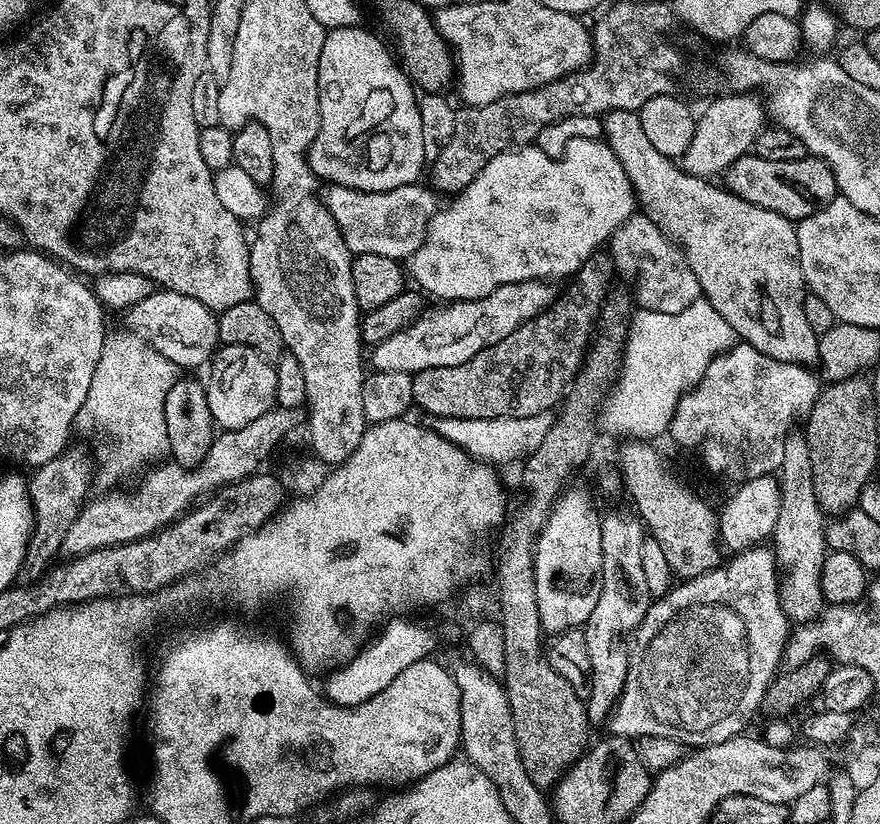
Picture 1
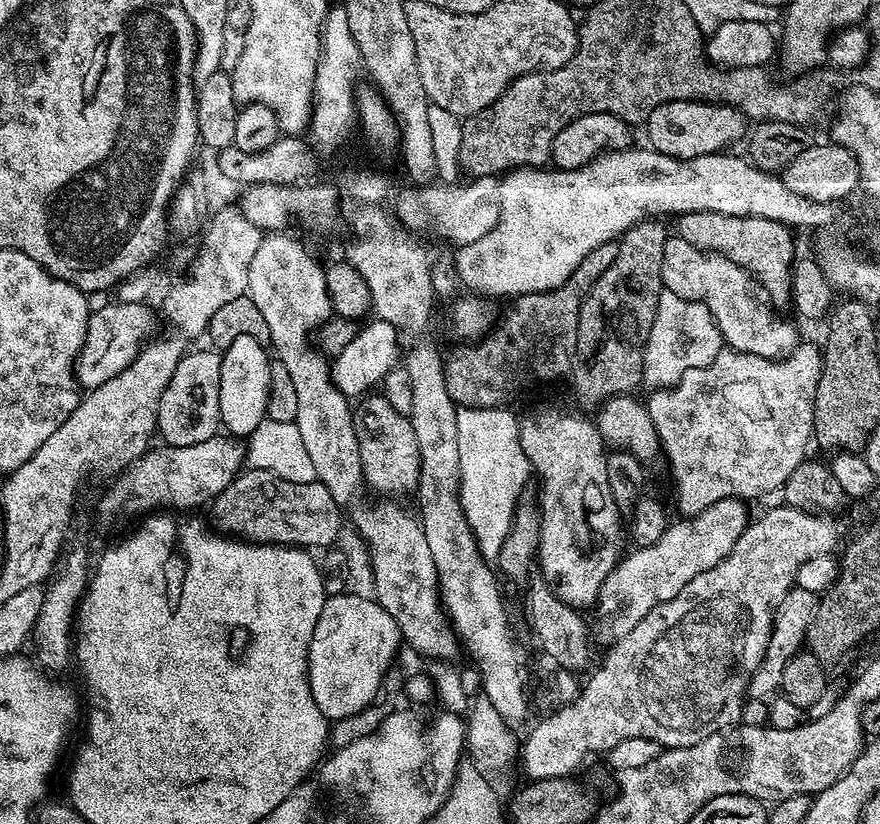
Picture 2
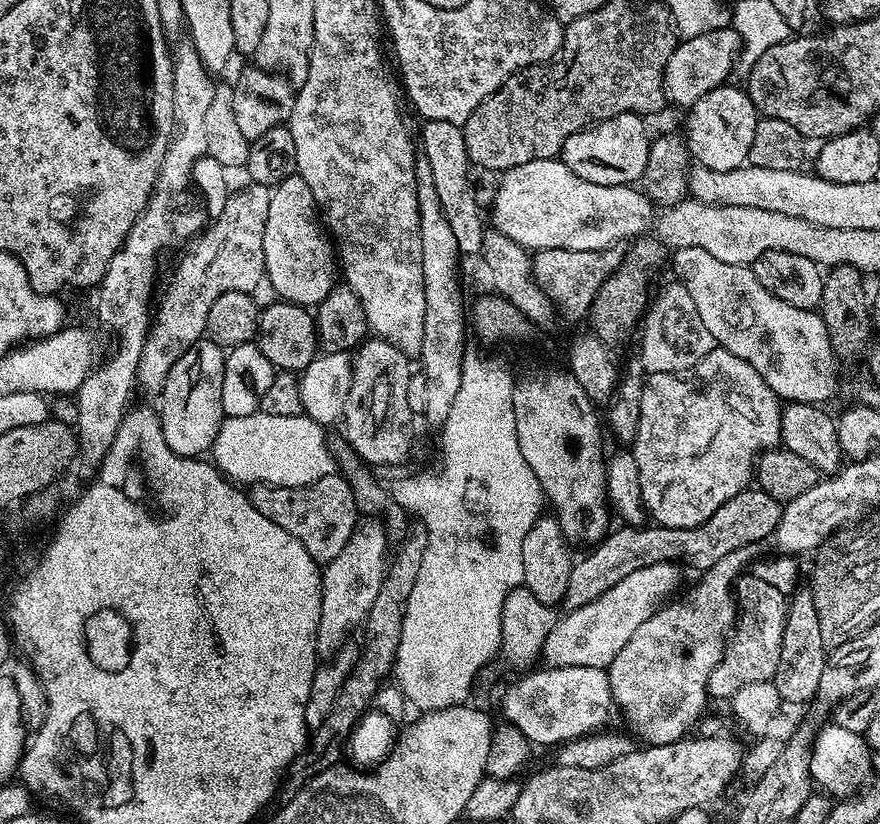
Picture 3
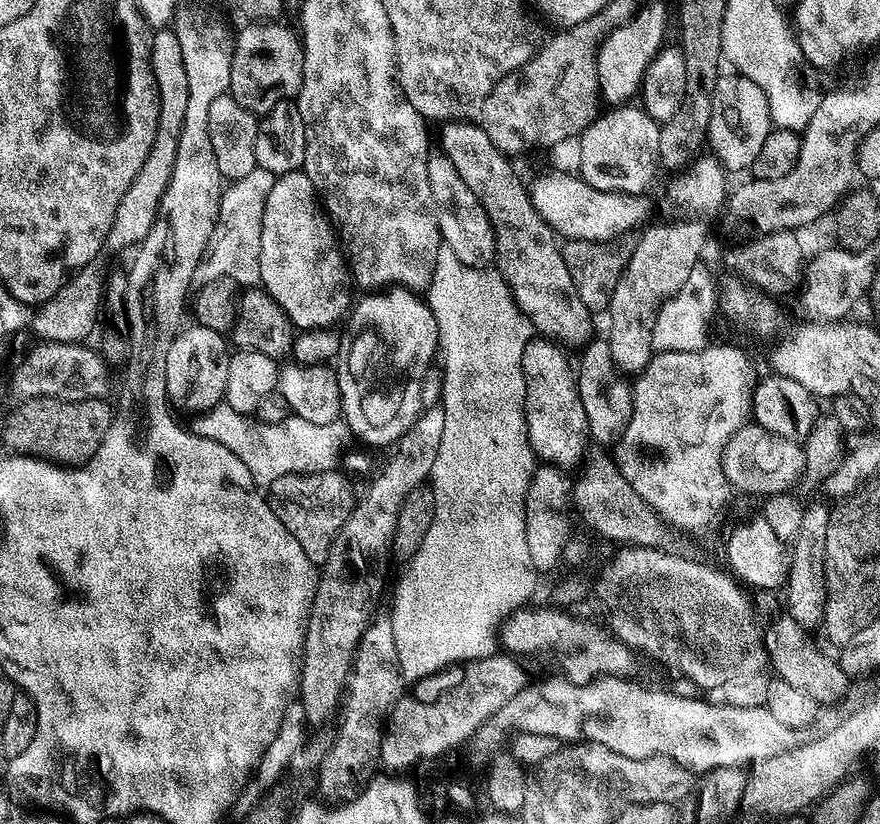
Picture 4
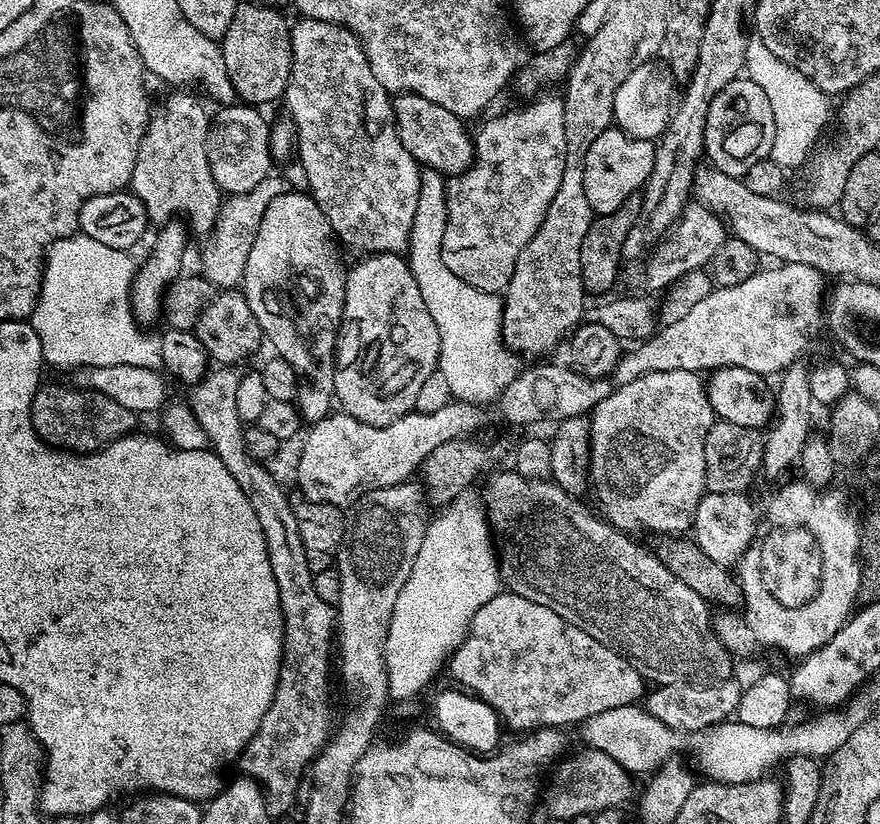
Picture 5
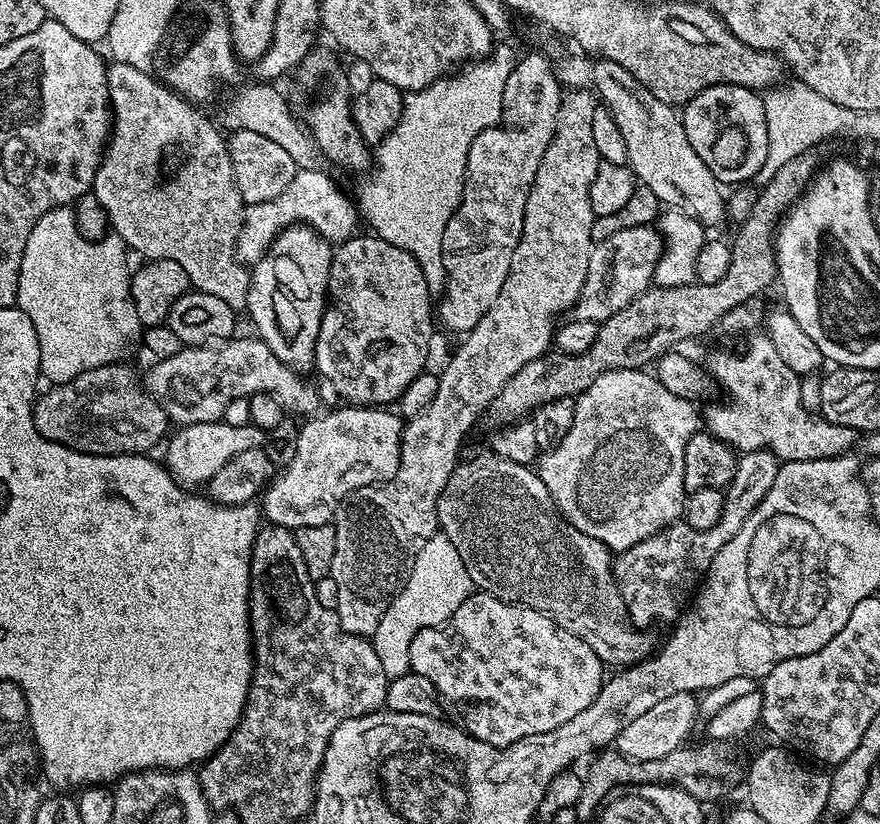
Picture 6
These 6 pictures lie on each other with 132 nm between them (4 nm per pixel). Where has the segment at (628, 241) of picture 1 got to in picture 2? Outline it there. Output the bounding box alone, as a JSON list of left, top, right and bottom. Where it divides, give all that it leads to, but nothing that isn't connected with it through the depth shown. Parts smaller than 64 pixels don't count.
[660,234,800,359]

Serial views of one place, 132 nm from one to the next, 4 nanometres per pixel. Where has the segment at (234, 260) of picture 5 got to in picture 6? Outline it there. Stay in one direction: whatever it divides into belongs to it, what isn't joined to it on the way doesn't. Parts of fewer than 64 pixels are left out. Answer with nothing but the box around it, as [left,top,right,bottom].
[236,167,357,266]

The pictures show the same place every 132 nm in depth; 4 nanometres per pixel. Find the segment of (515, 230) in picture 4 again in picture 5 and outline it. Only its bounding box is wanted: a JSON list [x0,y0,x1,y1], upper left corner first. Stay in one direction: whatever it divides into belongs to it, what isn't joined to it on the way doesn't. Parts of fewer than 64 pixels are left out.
[392,92,474,178]

